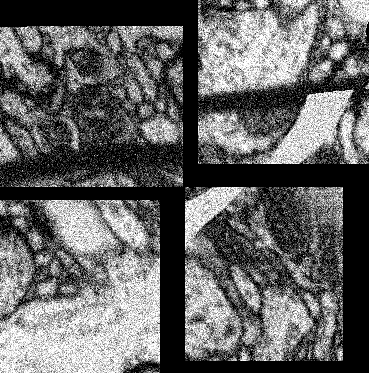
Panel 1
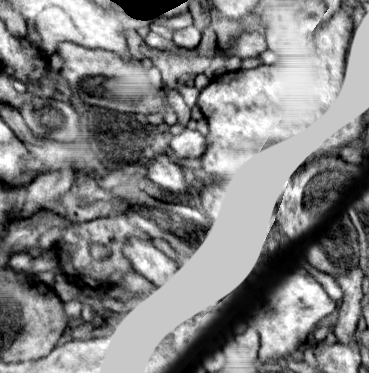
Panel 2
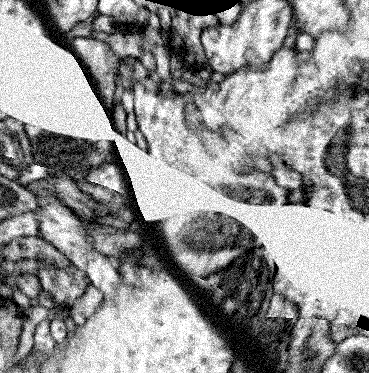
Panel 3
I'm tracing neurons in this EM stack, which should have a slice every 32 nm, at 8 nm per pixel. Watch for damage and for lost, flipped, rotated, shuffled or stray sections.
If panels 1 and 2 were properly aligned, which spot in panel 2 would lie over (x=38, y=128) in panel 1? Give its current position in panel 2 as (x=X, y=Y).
(x=31, y=111)

